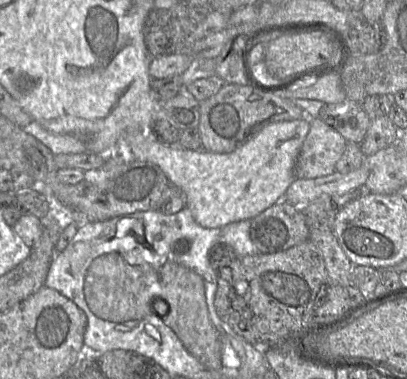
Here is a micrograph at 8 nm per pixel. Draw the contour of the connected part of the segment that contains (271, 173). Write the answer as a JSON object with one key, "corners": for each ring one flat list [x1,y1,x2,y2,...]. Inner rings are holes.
{"corners":[[306,116,299,120,272,123,231,153,213,153,204,149,188,150,179,142,165,145,153,139,149,131,142,130,140,126,129,126,124,131,124,136,136,160,159,166,171,185,179,187,185,193,186,208,191,211,200,226,221,228,233,222,252,220,284,198,288,187,295,179,294,168,309,130,310,119]]}

